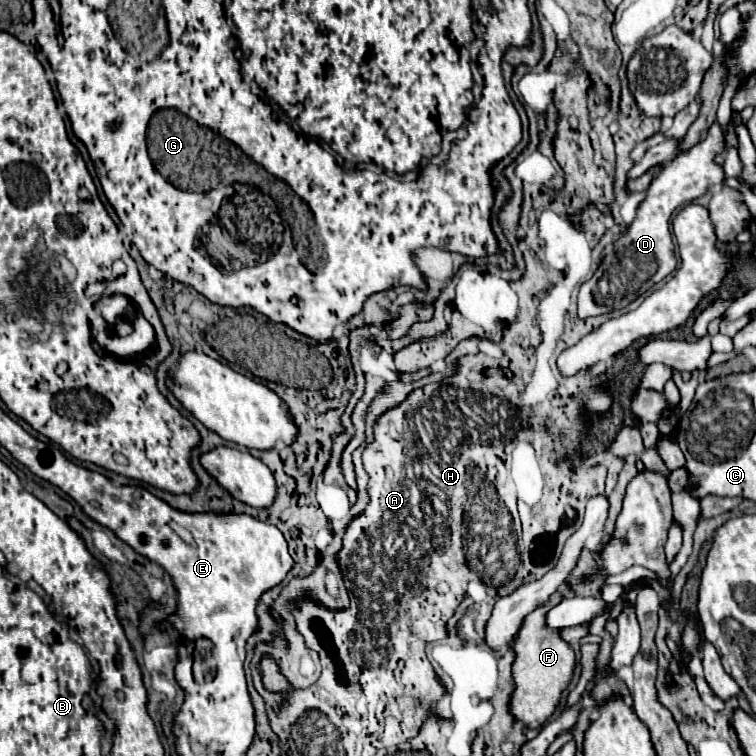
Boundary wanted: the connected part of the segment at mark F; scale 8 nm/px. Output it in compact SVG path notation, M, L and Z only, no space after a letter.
M554 592L544 606L536 608L532 614L524 618L524 624L514 640L516 662L512 666L512 676L516 682L516 690L512 694L510 710L516 716L516 720L528 724L530 728L542 726L556 712L562 692L570 684L576 668L576 652L572 650L572 646L566 640L562 640L560 630L546 626L546 612L556 604L560 604L562 600L564 594Z

